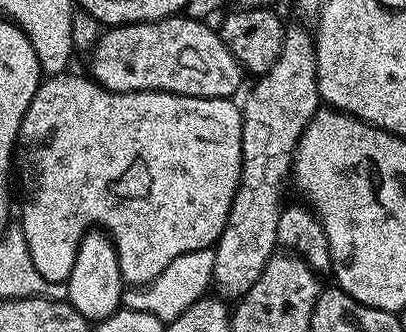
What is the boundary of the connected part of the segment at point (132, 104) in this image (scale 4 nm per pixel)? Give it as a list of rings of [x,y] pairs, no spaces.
[[[74,71],[48,76],[40,84],[37,95],[33,95],[33,103],[29,103],[29,111],[25,111],[25,119],[19,128],[17,142],[17,181],[19,177],[20,183],[23,184],[21,228],[35,270],[48,283],[66,282],[73,271],[73,263],[79,254],[79,244],[83,242],[83,234],[92,227],[102,227],[109,234],[117,251],[119,270],[123,280],[131,287],[145,287],[150,281],[157,279],[157,275],[161,275],[161,271],[165,271],[165,267],[169,267],[169,263],[173,263],[177,255],[212,248],[227,225],[227,216],[239,186],[239,176],[243,166],[241,163],[242,126],[243,115],[240,106],[234,100],[225,97],[186,97],[176,93],[157,91],[112,93],[110,89],[103,88],[90,76],[78,77]]]

